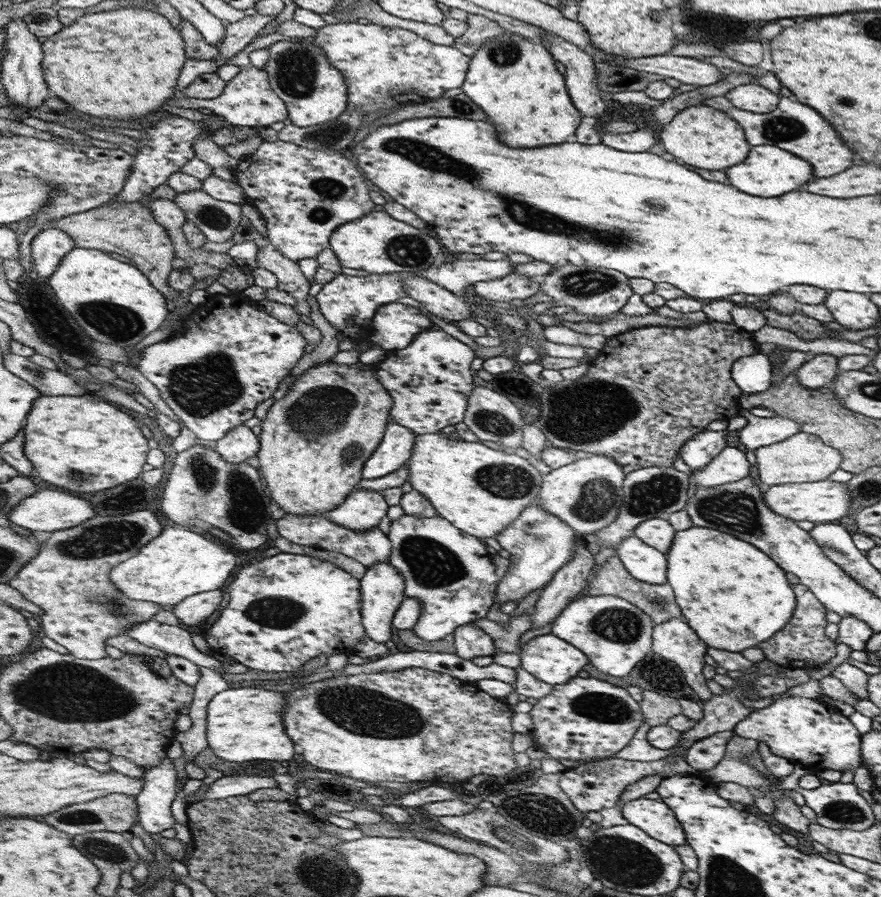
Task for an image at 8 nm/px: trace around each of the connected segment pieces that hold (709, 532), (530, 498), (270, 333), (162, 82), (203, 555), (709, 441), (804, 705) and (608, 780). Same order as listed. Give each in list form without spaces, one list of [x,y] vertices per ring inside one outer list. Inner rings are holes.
[[[693,526],[677,532],[666,555],[668,568],[672,568],[667,571],[667,583],[674,589],[678,606],[684,608],[686,622],[709,648],[741,653],[777,634],[794,615],[798,598],[786,580],[786,572],[764,552],[744,540],[713,528]]]
[[[437,433],[415,436],[415,449],[408,464],[408,482],[414,490],[427,496],[439,516],[451,521],[456,528],[480,538],[496,538],[506,527],[519,519],[542,490],[543,476],[526,458],[495,445],[468,443],[459,438],[455,441],[449,440]]]
[[[232,294],[230,300],[224,295],[215,295],[202,306],[198,306],[187,318],[181,330],[176,330],[172,336],[159,343],[145,347],[138,362],[140,373],[152,382],[166,406],[180,418],[190,432],[196,435],[200,442],[219,442],[232,430],[244,424],[244,420],[252,418],[256,406],[270,398],[280,380],[290,374],[290,370],[298,365],[306,350],[306,337],[288,324],[260,312],[256,308],[238,308],[244,304],[244,294]]]
[[[140,7],[86,13],[43,45],[43,67],[54,95],[100,118],[140,118],[164,108],[186,60],[182,33],[167,17]]]
[[[164,524],[160,540],[152,540],[140,556],[125,560],[112,571],[116,586],[130,599],[155,602],[162,606],[176,606],[189,596],[211,590],[222,589],[239,558],[229,547],[208,540],[210,537],[196,534],[182,525]]]
[[[710,430],[700,432],[680,448],[682,460],[692,470],[702,470],[705,466],[727,448],[726,435],[728,430],[722,432],[711,432]]]
[[[785,697],[768,707],[756,709],[748,719],[741,720],[732,730],[742,738],[764,741],[776,756],[809,766],[818,772],[831,768],[844,770],[861,766],[861,734],[833,704],[816,698]]]
[[[610,757],[601,761],[589,761],[582,763],[576,768],[568,769],[559,773],[559,785],[568,795],[571,803],[583,813],[590,810],[600,811],[604,808],[616,807],[619,796],[624,789],[641,778],[652,776],[654,774],[663,774],[666,777],[674,775],[695,775],[695,768],[692,768],[685,757],[666,757],[662,760],[652,762],[640,762],[639,760],[624,760],[621,758]]]

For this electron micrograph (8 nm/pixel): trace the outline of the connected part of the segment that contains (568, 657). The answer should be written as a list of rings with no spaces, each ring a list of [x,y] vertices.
[[[552,633],[532,638],[518,654],[524,670],[552,685],[570,682],[589,659],[582,650]]]

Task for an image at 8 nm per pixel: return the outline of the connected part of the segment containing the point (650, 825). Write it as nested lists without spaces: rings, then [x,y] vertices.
[[[638,798],[627,802],[621,808],[621,813],[630,824],[643,829],[656,840],[663,841],[663,844],[674,848],[684,845],[683,825],[664,801]]]

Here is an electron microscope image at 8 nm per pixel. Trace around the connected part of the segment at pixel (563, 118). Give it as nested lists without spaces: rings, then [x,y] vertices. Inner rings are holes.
[[[515,33],[501,35],[483,42],[472,55],[467,82],[461,86],[494,124],[500,140],[510,148],[536,148],[548,144],[570,142],[582,116],[570,102],[570,90],[558,72],[555,57],[543,44],[534,44]]]

